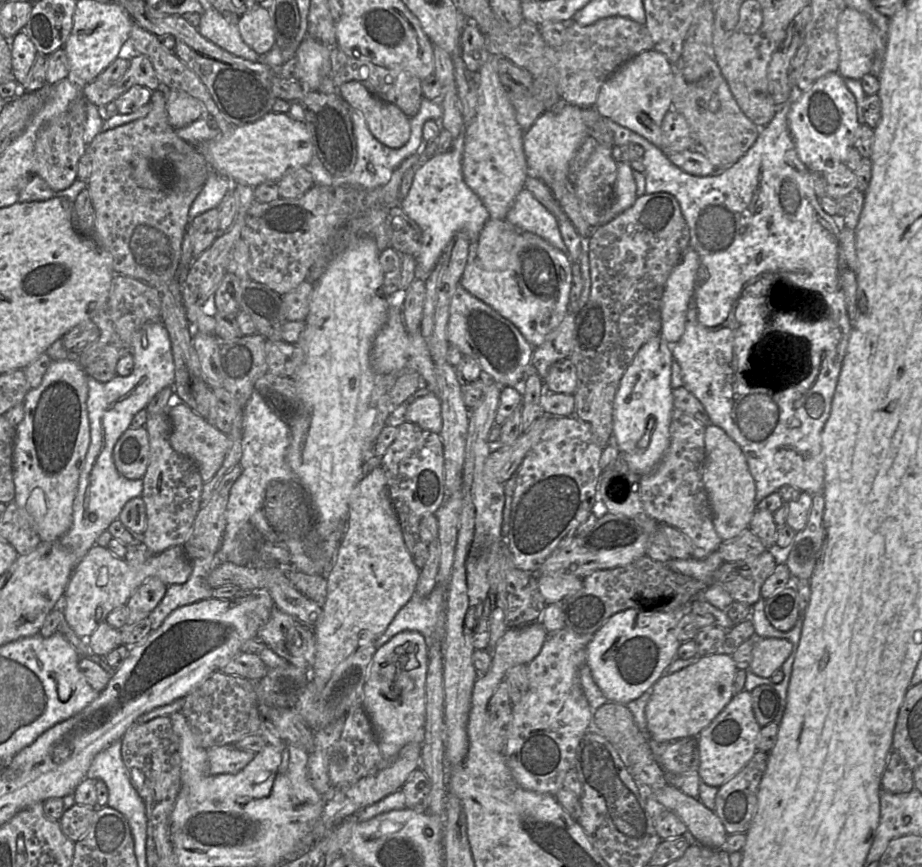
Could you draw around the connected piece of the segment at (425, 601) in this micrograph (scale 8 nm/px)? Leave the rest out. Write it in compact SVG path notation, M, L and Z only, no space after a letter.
M437 584L430 594L427 596L418 596L414 594L410 600L396 613L386 630L376 639L375 648L381 647L393 636L403 631L416 631L423 635L427 642L428 659L429 659L429 645L432 643L432 638L436 632L436 627L440 617L446 614L446 585Z

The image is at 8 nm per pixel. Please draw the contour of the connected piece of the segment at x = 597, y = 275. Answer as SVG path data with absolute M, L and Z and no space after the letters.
M669 193L645 194L638 197L635 203L616 216L610 222L598 226L594 229L590 239L588 240L588 256L591 276L591 291L588 301L584 308L576 315L575 329L573 333L573 350L570 354L570 360L574 364L577 373L577 387L573 394L575 401L574 415L586 422L590 426L593 441L601 449L606 448L609 442L612 442L613 431L613 407L615 396L619 387L621 378L623 377L627 367L630 365L639 349L651 338L659 335L661 330L661 301L666 281L681 261L685 251L690 247L690 231L681 212L681 207L676 198Z

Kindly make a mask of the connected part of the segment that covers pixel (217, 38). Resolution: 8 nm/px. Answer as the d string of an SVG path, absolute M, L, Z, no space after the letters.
M216 9L208 10L201 15L198 30L206 39L235 56L252 62L260 58L260 55L243 40L237 23L229 21Z

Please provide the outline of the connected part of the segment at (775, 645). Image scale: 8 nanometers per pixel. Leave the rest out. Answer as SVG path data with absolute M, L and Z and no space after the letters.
M756 639L752 651L750 670L762 678L770 678L781 669L792 651L792 644L784 639Z

